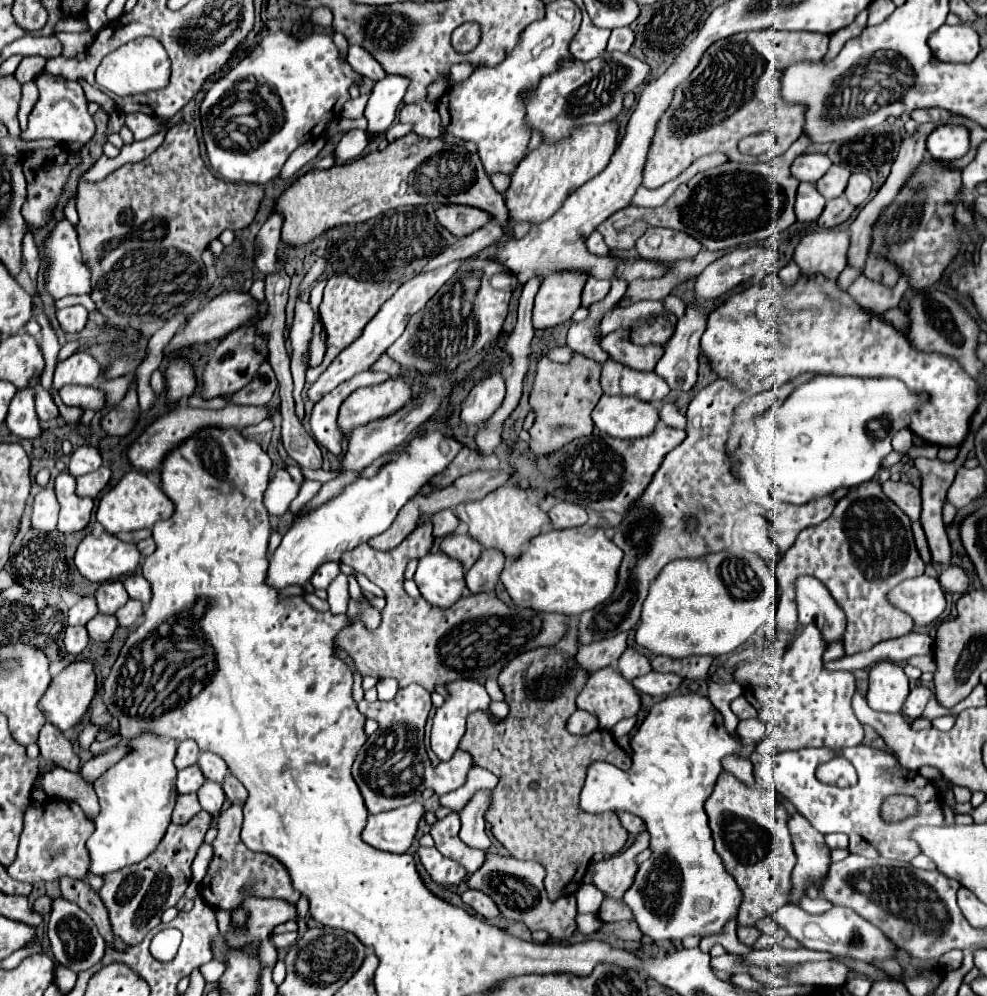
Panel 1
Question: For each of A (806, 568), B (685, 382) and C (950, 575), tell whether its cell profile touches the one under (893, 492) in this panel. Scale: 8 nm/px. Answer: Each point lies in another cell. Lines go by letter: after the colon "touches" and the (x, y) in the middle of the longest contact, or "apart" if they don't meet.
A: touches (894, 503)
B: apart
C: apart

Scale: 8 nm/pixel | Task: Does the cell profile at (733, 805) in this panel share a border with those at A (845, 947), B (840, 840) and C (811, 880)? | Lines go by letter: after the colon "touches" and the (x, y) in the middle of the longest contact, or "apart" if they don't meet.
A: touches (778, 908)
B: apart
C: touches (792, 869)

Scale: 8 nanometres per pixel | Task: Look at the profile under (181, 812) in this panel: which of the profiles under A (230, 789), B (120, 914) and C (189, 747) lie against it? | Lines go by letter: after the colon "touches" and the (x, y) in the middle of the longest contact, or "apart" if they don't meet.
A: apart
B: touches (188, 821)
C: apart

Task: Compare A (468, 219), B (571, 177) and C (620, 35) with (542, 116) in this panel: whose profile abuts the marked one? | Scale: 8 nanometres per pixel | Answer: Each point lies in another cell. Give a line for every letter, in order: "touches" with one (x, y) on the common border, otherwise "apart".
A: apart
B: touches (577, 126)
C: touches (616, 50)

